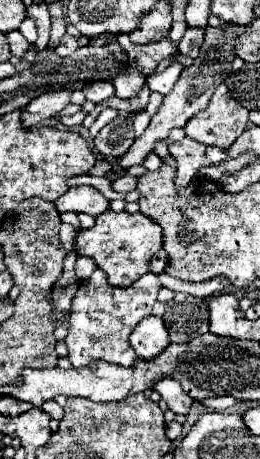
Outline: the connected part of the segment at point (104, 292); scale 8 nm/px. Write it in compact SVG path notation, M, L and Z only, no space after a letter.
M96 270L88 280L80 282L78 292L72 298L70 328L64 338L68 346L68 360L72 362L72 366L82 368L96 358L120 366L132 366L136 354L130 348L128 336L144 316L152 314L152 306L156 302L160 286L162 284L158 282L156 274L144 274L140 280L136 280L136 284L116 288L108 284L106 274L102 270Z

